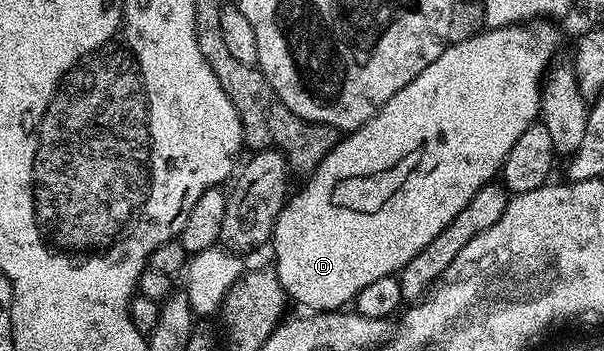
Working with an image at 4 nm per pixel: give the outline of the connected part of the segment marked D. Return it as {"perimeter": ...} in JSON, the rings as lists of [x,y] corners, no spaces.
{"perimeter":[[[538,19],[530,24],[500,25],[476,33],[463,42],[447,45],[440,59],[436,59],[436,63],[428,63],[428,67],[424,67],[424,71],[420,71],[420,75],[416,75],[416,79],[412,79],[408,87],[400,87],[400,91],[396,91],[396,95],[392,95],[392,99],[388,99],[388,103],[384,103],[384,107],[376,111],[371,121],[343,136],[338,145],[328,151],[326,158],[307,180],[311,181],[295,197],[293,194],[287,200],[276,219],[272,238],[272,268],[291,302],[299,301],[300,304],[307,305],[305,308],[310,311],[338,311],[349,306],[355,295],[368,287],[368,283],[401,273],[408,259],[420,255],[420,251],[424,251],[424,247],[428,247],[428,243],[432,243],[432,239],[436,239],[436,235],[440,235],[440,231],[444,231],[444,227],[448,227],[448,223],[452,223],[452,219],[456,219],[456,215],[460,215],[460,211],[468,207],[468,199],[472,199],[472,195],[476,195],[480,187],[491,184],[501,174],[502,160],[508,155],[508,151],[512,151],[516,139],[520,139],[520,135],[524,135],[524,131],[528,131],[528,127],[539,120],[544,78],[555,60],[554,52],[558,49],[558,29],[554,25],[557,24],[546,19]]]}

